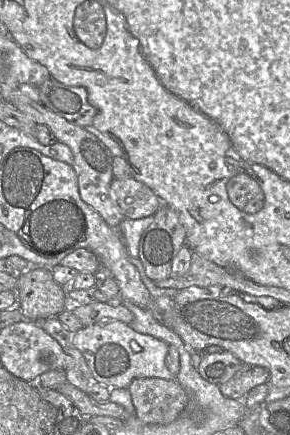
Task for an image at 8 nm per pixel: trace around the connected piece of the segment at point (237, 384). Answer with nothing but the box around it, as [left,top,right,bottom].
[219,365,270,400]

